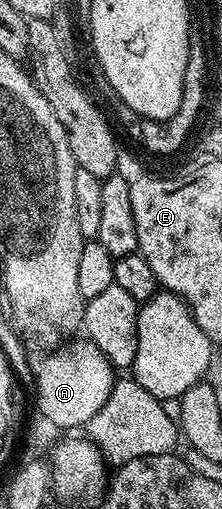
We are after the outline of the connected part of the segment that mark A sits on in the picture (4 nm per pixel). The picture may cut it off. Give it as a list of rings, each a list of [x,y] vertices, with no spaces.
[[[87,339],[69,340],[43,359],[36,373],[35,408],[55,421],[59,430],[85,426],[109,399],[116,382],[115,368]]]

